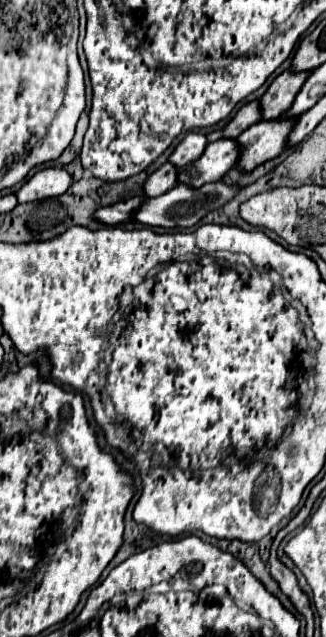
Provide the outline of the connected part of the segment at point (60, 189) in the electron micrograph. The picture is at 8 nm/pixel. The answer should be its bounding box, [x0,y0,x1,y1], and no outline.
[16,169,72,203]

